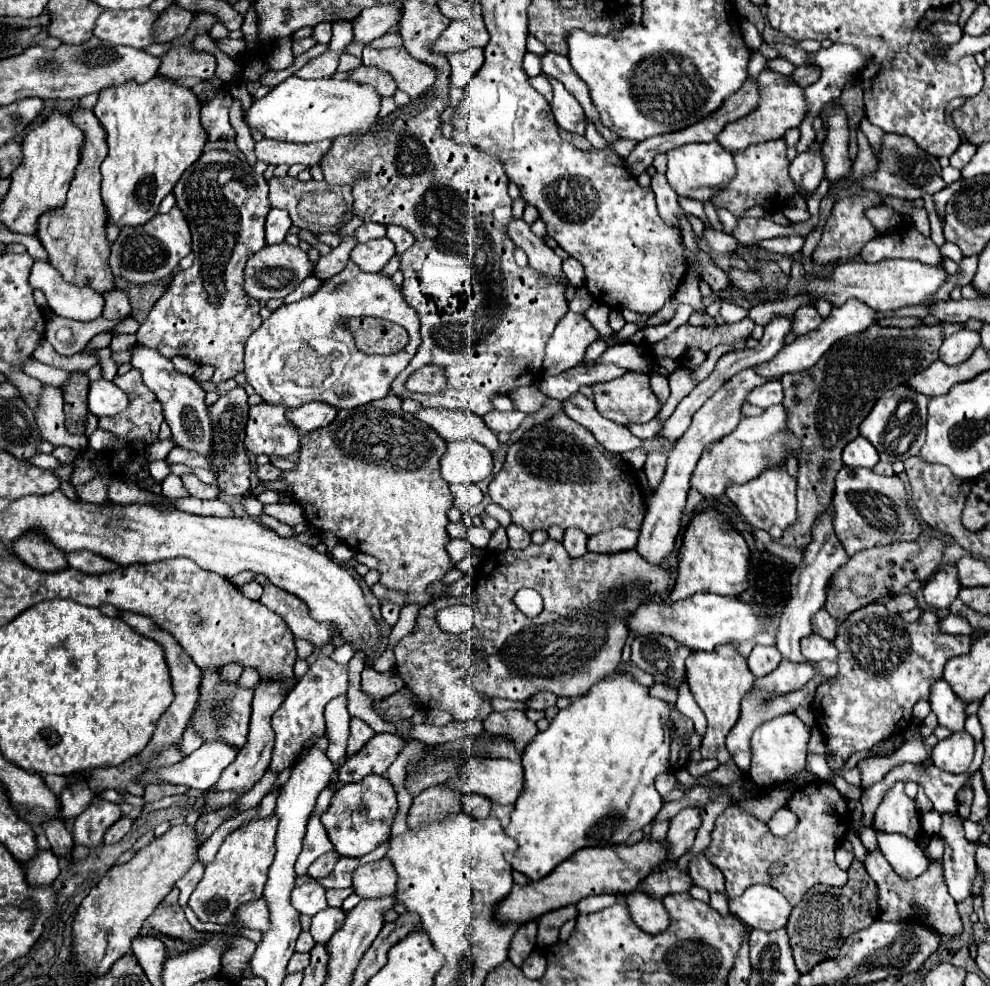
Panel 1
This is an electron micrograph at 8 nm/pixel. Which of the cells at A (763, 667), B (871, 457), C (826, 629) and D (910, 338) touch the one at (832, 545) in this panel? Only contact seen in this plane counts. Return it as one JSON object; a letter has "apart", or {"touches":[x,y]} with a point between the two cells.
{"A":{"touches":[779,651]},"B":"apart","C":{"touches":[813,618]},"D":{"touches":[815,524]}}

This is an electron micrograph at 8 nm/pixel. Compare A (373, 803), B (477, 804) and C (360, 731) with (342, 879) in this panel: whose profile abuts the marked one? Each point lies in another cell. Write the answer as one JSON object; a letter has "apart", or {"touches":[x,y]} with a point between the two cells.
{"A":{"touches":[350,856]},"B":"apart","C":"apart"}

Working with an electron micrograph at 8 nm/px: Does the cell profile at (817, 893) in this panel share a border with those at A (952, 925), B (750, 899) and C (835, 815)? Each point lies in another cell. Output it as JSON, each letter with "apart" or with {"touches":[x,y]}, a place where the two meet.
{"A":{"touches":[877,889]},"B":{"touches":[789,916]},"C":{"touches":[811,888]}}

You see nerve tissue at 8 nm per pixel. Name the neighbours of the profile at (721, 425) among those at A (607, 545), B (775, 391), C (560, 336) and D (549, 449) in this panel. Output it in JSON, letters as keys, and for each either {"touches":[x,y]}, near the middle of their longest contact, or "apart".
{"A":{"touches":[638,538]},"B":{"touches":[756,387]},"C":"apart","D":{"touches":[642,518]}}

